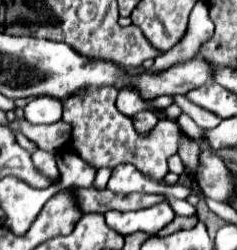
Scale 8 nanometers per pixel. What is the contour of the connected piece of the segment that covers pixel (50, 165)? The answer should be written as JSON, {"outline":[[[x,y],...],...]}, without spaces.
{"outline":[[[38,149],[38,151],[32,155],[32,159],[34,159],[34,167],[36,167],[42,175],[46,175],[48,179],[52,179],[54,185],[60,183],[60,171],[58,171],[54,153],[46,153],[46,151]]]}

